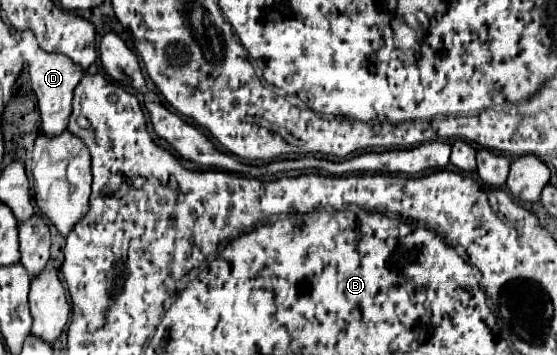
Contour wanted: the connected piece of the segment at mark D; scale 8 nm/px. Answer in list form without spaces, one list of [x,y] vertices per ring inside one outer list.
[[[22,31],[20,41],[24,41],[24,43],[20,43],[20,49],[22,49],[24,59],[28,63],[32,89],[38,97],[42,129],[50,137],[60,135],[68,127],[68,119],[70,119],[70,111],[72,111],[72,91],[80,83],[80,79],[84,77],[84,69],[60,53],[46,53],[44,49],[40,49],[32,31]]]

